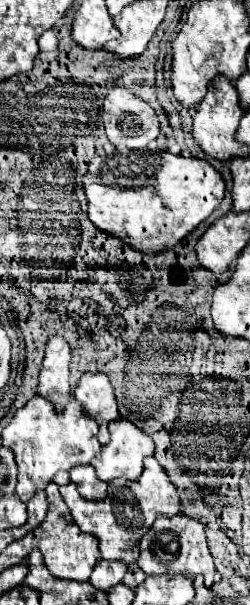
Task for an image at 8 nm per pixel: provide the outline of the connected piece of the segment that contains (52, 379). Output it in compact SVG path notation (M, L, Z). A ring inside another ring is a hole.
M52 335L46 343L46 355L40 363L40 383L38 395L54 403L60 410L72 399L68 383L68 365L70 365L70 345L60 335Z

